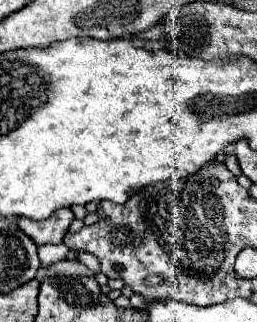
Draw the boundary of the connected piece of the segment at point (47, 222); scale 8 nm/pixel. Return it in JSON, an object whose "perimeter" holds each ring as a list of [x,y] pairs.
{"perimeter":[[[60,209],[54,211],[44,221],[32,221],[32,219],[16,219],[16,223],[22,227],[22,231],[32,237],[38,245],[44,243],[62,243],[64,235],[68,233],[70,223],[74,221],[72,209]]]}

